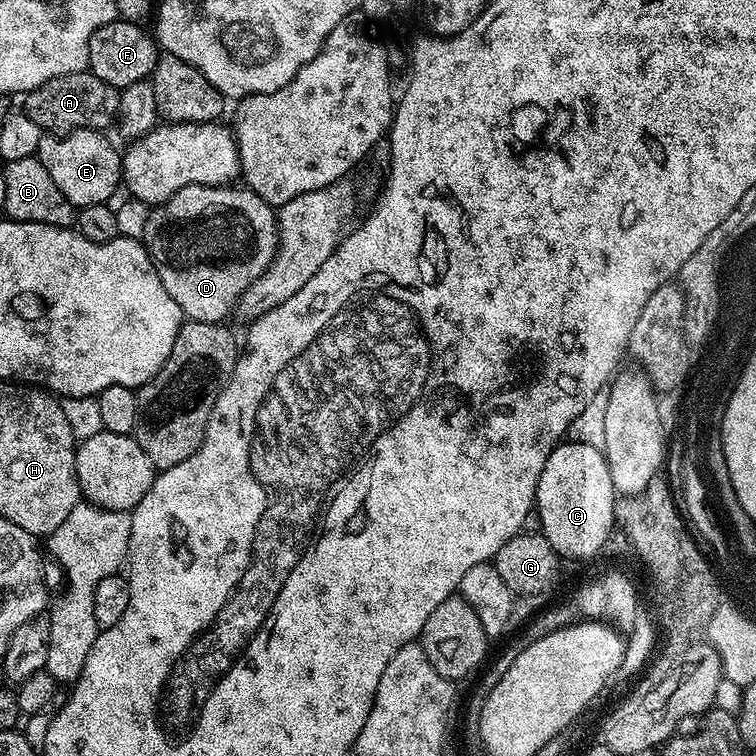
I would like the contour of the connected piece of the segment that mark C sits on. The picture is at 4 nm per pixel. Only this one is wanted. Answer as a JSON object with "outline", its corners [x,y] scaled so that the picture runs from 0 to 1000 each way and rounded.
{"outline":[[[742,585],[728,606],[722,606],[722,616],[717,616],[717,627],[712,632],[706,673],[717,685],[714,704],[742,738],[753,735],[757,741],[778,741],[782,735],[795,734],[799,720],[812,704],[816,657],[795,594]]]}

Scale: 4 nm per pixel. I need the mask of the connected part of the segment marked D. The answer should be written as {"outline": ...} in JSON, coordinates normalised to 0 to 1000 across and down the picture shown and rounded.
{"outline":[[[253,243],[231,254],[218,270],[205,271],[205,274],[197,279],[188,321],[196,331],[196,339],[201,343],[204,353],[206,353],[206,361],[214,373],[214,378],[220,384],[220,389],[225,389],[225,394],[230,394],[230,399],[243,413],[249,423],[278,426],[279,429],[290,429],[300,425],[300,418],[303,417],[306,419],[308,417],[319,389],[358,352],[360,343],[365,339],[368,313],[365,310],[365,280],[362,279],[361,271],[354,270],[347,262],[341,262],[341,257],[329,254],[327,247],[312,247],[313,246],[292,246],[290,249],[279,249],[278,246],[267,246],[266,243]]]}

